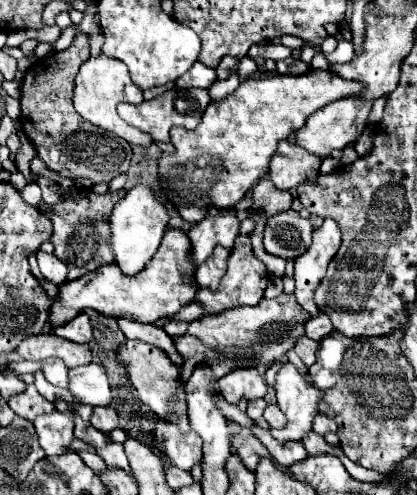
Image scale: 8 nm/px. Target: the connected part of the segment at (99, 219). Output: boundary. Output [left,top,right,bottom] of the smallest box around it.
[46,190,126,280]

